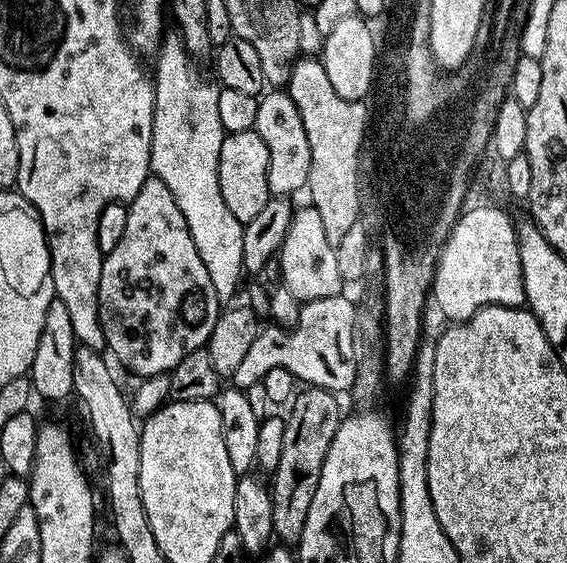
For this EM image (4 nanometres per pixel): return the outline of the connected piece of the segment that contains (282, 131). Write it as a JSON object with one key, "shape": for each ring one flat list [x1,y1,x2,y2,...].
{"shape":[[284,90,265,91,258,99,258,118,254,130,258,138,266,142,269,193,276,198,292,198,295,192,303,193,310,178,310,138,306,138,306,126,302,126,302,114,298,114,294,98,290,98]]}

